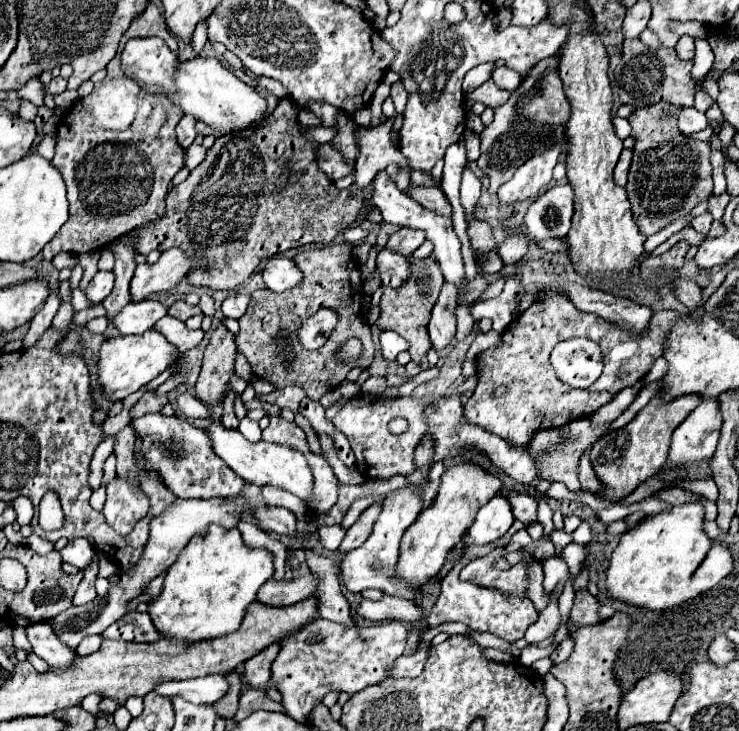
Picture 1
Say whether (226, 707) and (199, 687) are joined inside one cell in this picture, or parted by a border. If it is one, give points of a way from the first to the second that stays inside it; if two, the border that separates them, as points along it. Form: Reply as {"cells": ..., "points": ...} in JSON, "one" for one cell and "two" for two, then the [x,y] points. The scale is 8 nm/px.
{"cells":"two","points":[[213,705],[216,702],[218,702],[218,700],[221,700],[230,689],[230,683],[228,682],[228,680],[226,680],[225,675]]}

